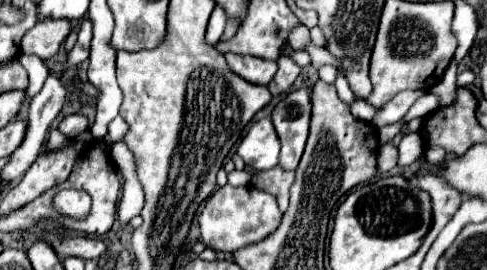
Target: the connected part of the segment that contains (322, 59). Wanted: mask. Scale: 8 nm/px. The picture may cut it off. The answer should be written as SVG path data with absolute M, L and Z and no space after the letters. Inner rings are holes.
M308 42L304 50L310 54L312 66L314 66L316 70L318 70L320 66L324 66L324 64L332 64L332 58L334 58L334 56L332 56L326 48L320 48L320 46L316 46L314 42Z

